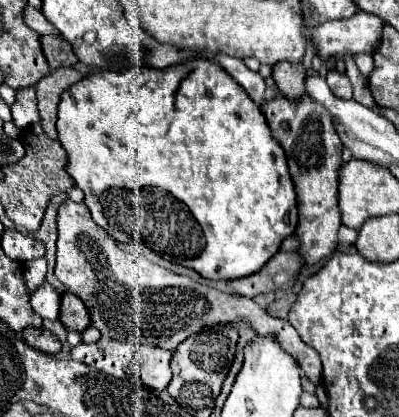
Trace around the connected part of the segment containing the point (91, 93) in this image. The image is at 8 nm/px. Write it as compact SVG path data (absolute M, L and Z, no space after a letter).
M189 59L185 65L179 63L165 69L131 67L123 71L109 71L109 69L95 71L89 77L71 85L67 91L63 91L57 109L59 109L57 113L59 143L67 153L65 171L73 177L75 185L85 193L85 205L89 207L93 221L99 227L103 227L117 243L129 243L131 239L137 239L167 261L179 263L183 267L191 267L207 279L227 281L227 279L237 279L237 277L245 277L259 271L277 253L281 241L293 235L297 227L297 201L295 201L295 189L289 177L285 153L281 145L271 137L271 131L263 117L261 107L257 107L249 99L249 95L245 95L245 89L239 87L239 83L235 83L219 63L207 61L207 59Z

